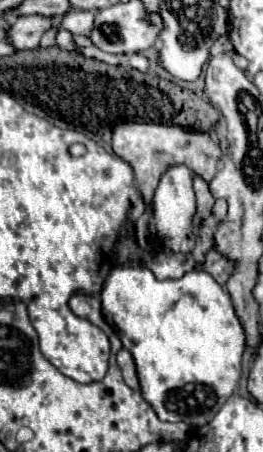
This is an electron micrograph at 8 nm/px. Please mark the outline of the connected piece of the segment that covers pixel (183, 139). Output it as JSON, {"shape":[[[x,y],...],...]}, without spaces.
{"shape":[[[121,123],[113,127],[111,145],[115,155],[125,159],[135,173],[137,187],[147,205],[151,205],[153,193],[161,175],[173,165],[185,165],[193,173],[197,173],[203,181],[211,181],[217,173],[217,163],[221,159],[221,149],[211,133],[191,133],[175,125],[159,125],[159,123]]]}

